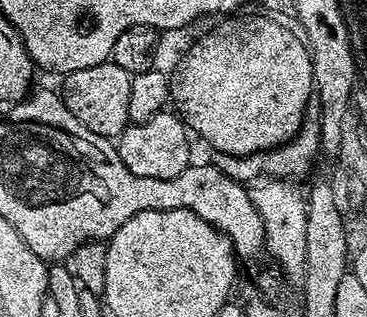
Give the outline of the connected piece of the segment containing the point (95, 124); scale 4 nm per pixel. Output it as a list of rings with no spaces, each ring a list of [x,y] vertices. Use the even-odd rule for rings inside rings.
[[[114,62],[85,66],[85,70],[73,70],[62,77],[61,95],[69,114],[85,126],[85,130],[93,130],[93,134],[101,134],[108,138],[118,138],[127,129],[129,123],[129,86],[132,75],[121,70]]]

